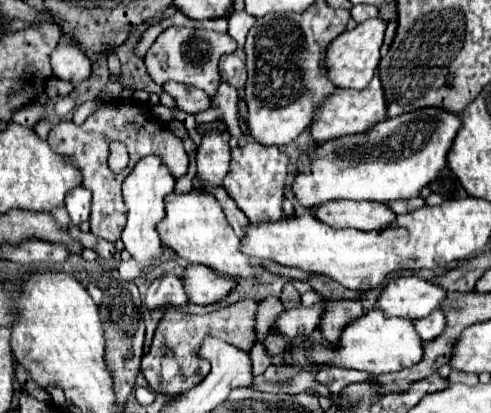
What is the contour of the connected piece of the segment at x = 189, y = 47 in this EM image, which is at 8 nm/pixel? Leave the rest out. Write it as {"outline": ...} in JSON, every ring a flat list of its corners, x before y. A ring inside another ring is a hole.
{"outline":[[167,28,163,30,149,52,145,54,145,66,147,74,153,78,155,84,163,84,167,80,175,80,187,86,195,86,203,92,207,92,211,98,215,96,215,90,221,84,219,78,219,58,223,54,231,54,237,50,237,42,229,34,219,34,213,30,199,30,199,28],[159,68,165,74,159,74]]}

